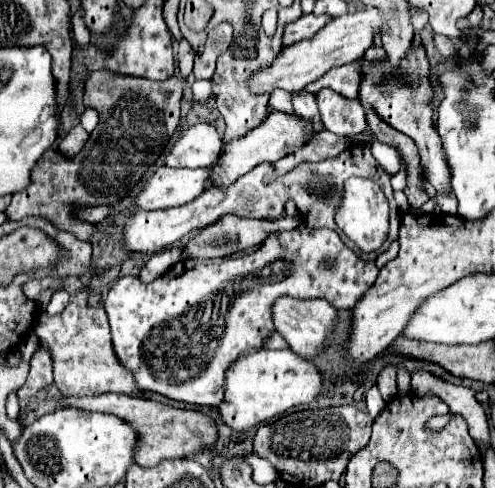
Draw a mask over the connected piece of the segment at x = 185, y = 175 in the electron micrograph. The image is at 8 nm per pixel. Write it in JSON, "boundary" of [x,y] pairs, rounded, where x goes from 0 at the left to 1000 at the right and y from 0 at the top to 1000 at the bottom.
{"boundary":[[[321,342],[293,387],[277,404],[277,420],[297,432],[313,428],[341,428],[362,424],[410,395],[426,363],[426,342],[402,346],[349,346],[349,342]]]}

